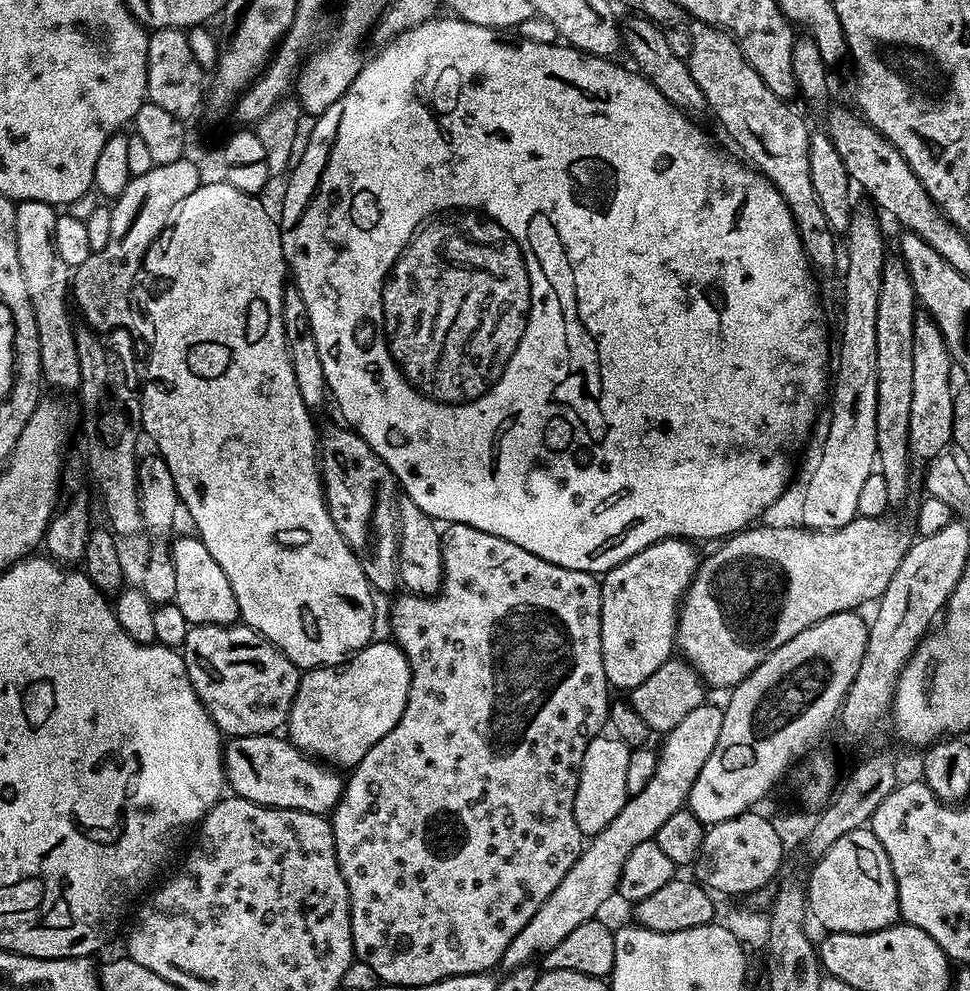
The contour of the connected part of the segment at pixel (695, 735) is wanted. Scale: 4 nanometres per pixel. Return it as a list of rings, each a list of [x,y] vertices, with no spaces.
[[[705,702],[694,706],[674,730],[670,730],[664,737],[664,745],[659,745],[656,757],[656,769],[654,778],[650,778],[650,783],[638,794],[629,796],[622,810],[618,810],[618,818],[606,826],[596,836],[591,837],[585,843],[583,852],[570,866],[566,878],[538,906],[538,914],[518,930],[514,942],[506,950],[502,964],[505,969],[522,968],[533,963],[532,959],[548,952],[570,930],[582,926],[582,922],[595,920],[601,915],[604,903],[611,896],[617,895],[616,887],[622,874],[622,866],[626,863],[626,858],[634,846],[642,842],[653,839],[658,834],[658,829],[662,827],[673,814],[678,814],[678,810],[685,807],[688,802],[688,795],[694,786],[694,778],[702,774],[702,766],[706,766],[706,758],[710,758],[710,753],[714,751],[714,746],[718,742],[718,734],[722,734],[722,718],[724,717],[723,707],[718,703],[711,704]]]

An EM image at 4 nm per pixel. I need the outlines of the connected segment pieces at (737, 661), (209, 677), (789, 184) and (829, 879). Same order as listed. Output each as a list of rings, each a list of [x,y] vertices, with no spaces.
[[[857,515],[855,520],[851,520],[846,526],[838,530],[826,530],[816,532],[812,528],[795,526],[796,528],[756,528],[760,526],[749,526],[743,532],[738,532],[734,536],[727,537],[719,545],[717,552],[712,552],[708,557],[701,559],[696,566],[696,572],[692,576],[692,581],[688,583],[688,589],[684,592],[684,599],[680,601],[680,611],[676,617],[676,642],[675,647],[679,655],[687,660],[695,668],[705,685],[716,688],[731,690],[740,684],[753,672],[760,663],[778,646],[790,642],[802,630],[814,626],[822,618],[830,618],[834,614],[842,614],[853,610],[860,610],[863,604],[876,602],[888,587],[894,572],[898,570],[899,563],[902,562],[908,548],[913,543],[913,537],[908,537],[908,532],[904,528],[895,528],[892,524],[887,524],[887,519],[876,519],[874,517],[862,517]]]
[[[243,622],[193,624],[184,639],[182,655],[202,706],[225,737],[266,736],[287,725],[302,672],[262,634]]]
[[[692,20],[689,25],[692,45],[686,51],[686,63],[694,82],[698,82],[698,90],[702,90],[706,98],[708,112],[720,119],[729,138],[740,147],[739,155],[762,173],[775,186],[778,194],[782,194],[786,206],[790,206],[790,214],[796,219],[800,245],[809,261],[817,269],[834,267],[837,237],[826,222],[826,214],[822,214],[822,206],[818,206],[814,182],[810,182],[810,127],[788,105],[785,97],[774,94],[774,90],[762,82],[758,70],[750,66],[740,45],[729,32],[713,24],[703,24],[700,20]]]
[[[871,827],[850,830],[850,834],[842,834],[826,854],[815,861],[812,873],[806,879],[807,911],[828,932],[877,932],[889,928],[900,920],[898,906],[898,886],[894,882],[894,870],[890,866],[890,858],[886,858],[886,850],[882,850],[882,842],[874,838]]]

